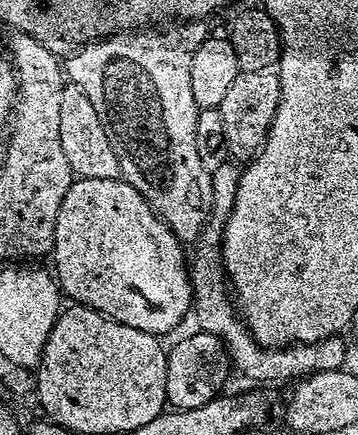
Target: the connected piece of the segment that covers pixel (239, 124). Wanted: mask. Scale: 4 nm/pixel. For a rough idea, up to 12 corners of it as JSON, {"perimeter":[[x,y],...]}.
{"perimeter":[[238,70],[216,108],[226,152],[248,161],[278,103],[272,70]]}

